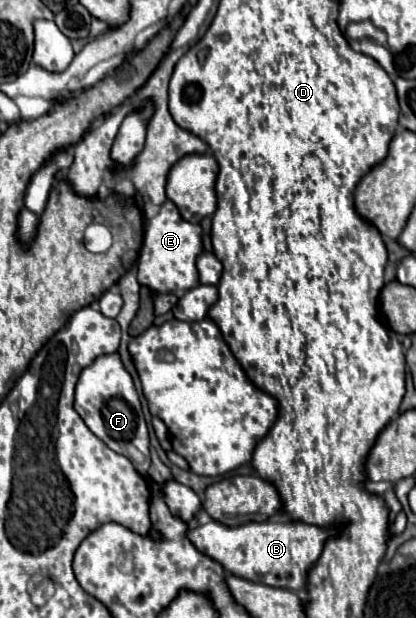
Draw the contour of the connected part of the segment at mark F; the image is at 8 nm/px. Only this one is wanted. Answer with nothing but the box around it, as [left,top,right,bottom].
[75,353,151,459]

